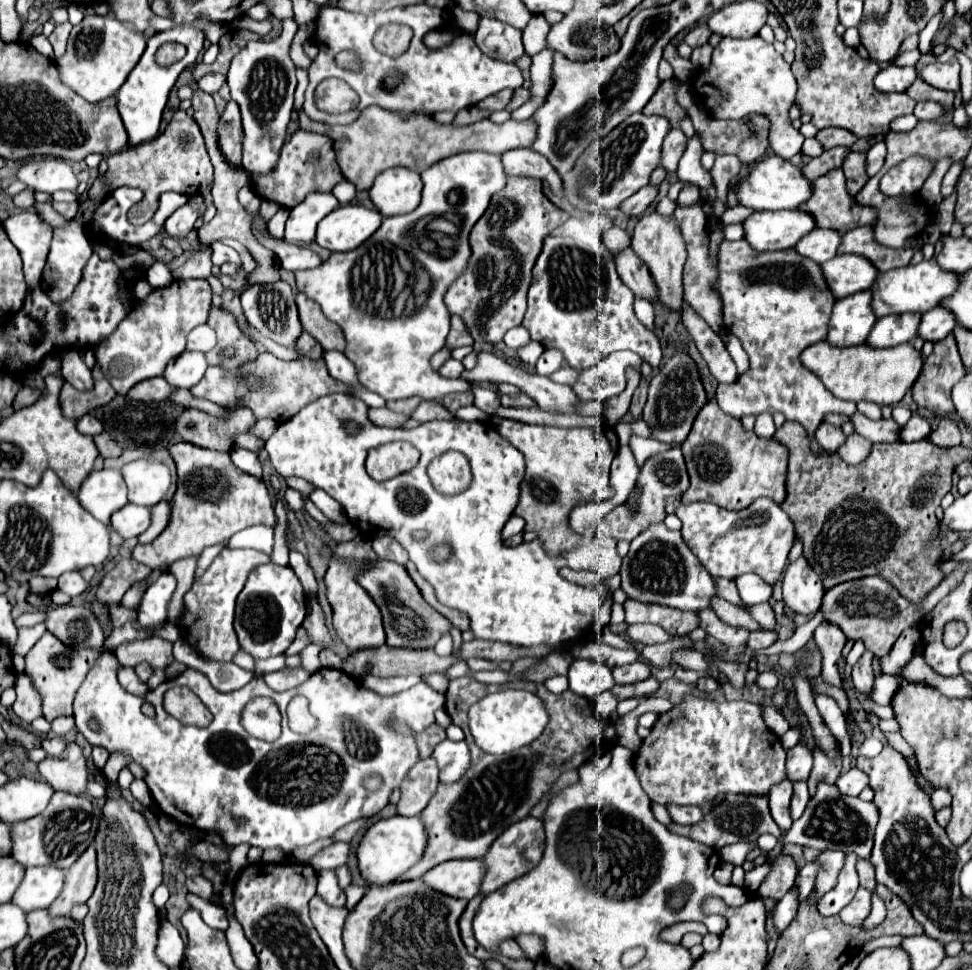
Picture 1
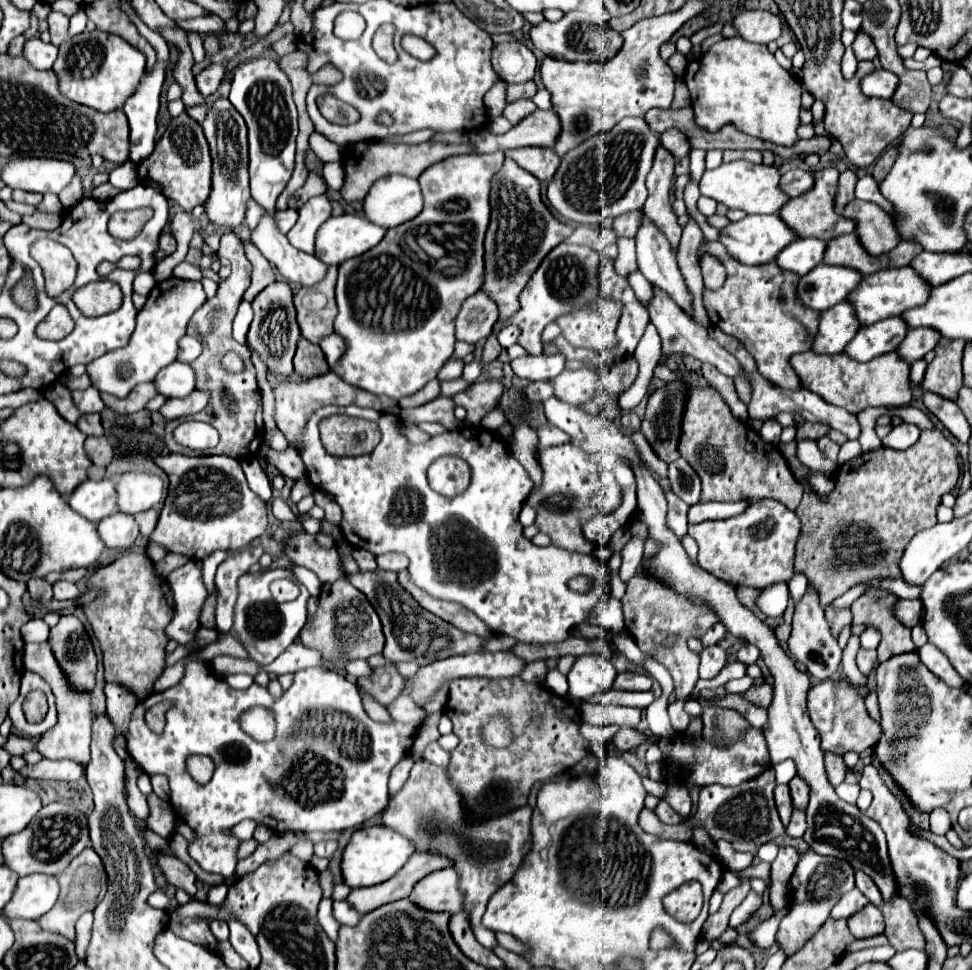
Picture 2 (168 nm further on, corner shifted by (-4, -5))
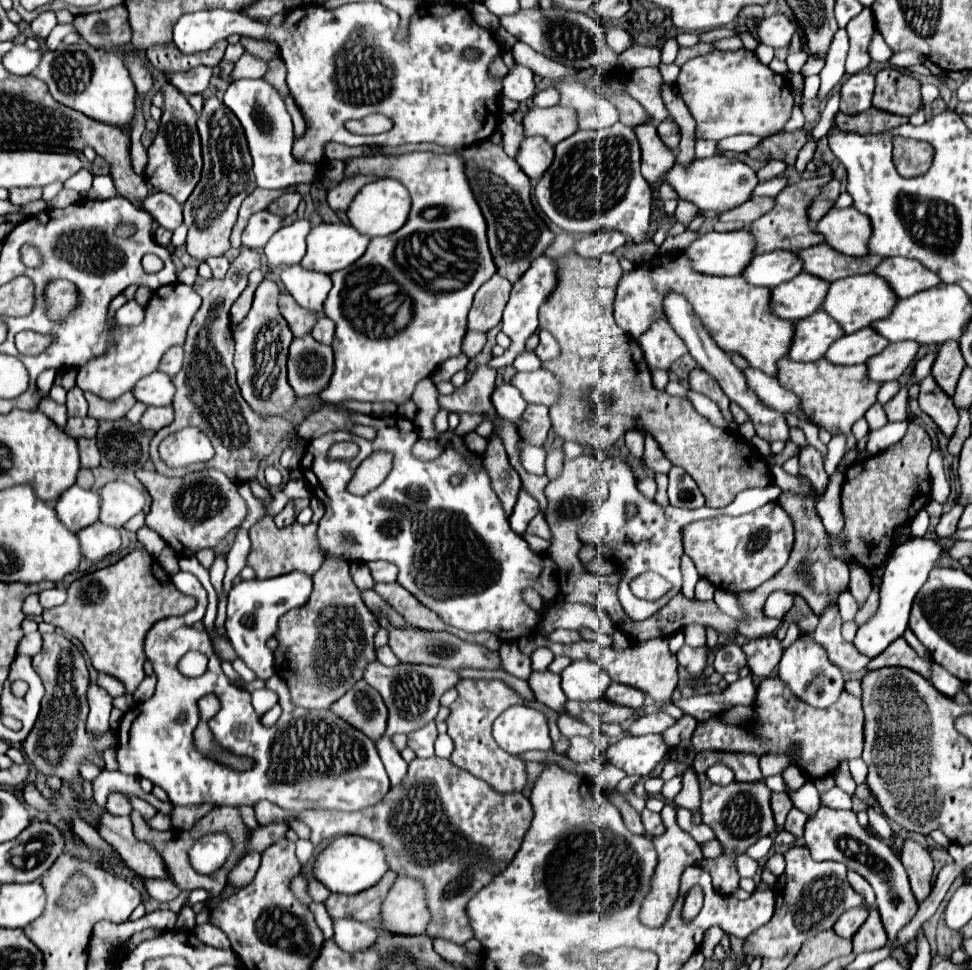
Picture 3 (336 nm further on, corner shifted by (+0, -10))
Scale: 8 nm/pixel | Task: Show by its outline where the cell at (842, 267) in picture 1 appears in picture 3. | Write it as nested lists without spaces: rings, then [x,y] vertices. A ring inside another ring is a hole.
[[[800,272],[796,278],[782,282],[782,286],[772,288],[770,310],[784,320],[800,320],[820,310],[826,292],[828,282],[812,274]]]

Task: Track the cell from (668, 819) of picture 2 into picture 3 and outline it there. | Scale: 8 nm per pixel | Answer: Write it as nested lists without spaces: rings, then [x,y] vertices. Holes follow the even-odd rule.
[[[642,810],[642,824],[644,824],[644,834],[650,838],[650,836],[660,836],[664,832],[664,824],[662,824],[662,818],[660,814],[652,814],[650,810]]]

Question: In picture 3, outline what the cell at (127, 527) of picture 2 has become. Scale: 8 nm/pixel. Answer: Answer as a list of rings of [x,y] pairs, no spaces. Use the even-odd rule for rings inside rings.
[[[102,522],[86,526],[84,530],[78,530],[76,538],[80,542],[82,558],[86,558],[90,562],[102,560],[104,556],[108,556],[108,554],[112,554],[114,550],[120,548],[120,532],[118,532],[118,528],[106,526]]]

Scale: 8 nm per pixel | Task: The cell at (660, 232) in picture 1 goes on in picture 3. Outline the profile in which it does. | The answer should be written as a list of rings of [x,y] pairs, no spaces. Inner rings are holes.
[[[652,122],[634,126],[634,132],[640,142],[640,152],[642,152],[642,176],[650,184],[658,184],[660,178],[672,168],[674,154],[668,146],[664,146]]]

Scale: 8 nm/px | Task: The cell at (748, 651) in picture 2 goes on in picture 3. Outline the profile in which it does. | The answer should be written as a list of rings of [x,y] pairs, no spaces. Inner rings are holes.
[[[728,642],[726,646],[722,646],[716,652],[716,658],[714,658],[714,670],[716,672],[720,672],[720,674],[738,672],[742,666],[746,666],[746,656],[738,644]]]

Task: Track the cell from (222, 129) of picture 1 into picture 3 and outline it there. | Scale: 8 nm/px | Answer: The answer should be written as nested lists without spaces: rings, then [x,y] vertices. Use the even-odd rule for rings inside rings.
[[[208,98],[198,118],[198,132],[202,138],[204,168],[190,198],[184,202],[184,224],[188,226],[186,252],[204,262],[212,256],[222,256],[230,248],[230,232],[236,222],[242,200],[256,188],[252,174],[252,156],[244,138],[244,128],[238,118],[218,98]]]

